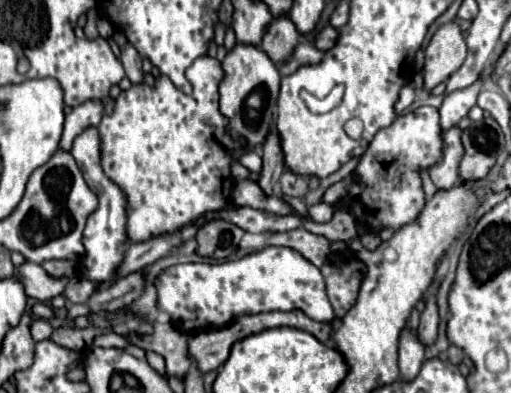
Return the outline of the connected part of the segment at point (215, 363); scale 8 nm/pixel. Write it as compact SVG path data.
M292 310L292 312L266 312L266 314L252 314L252 316L242 316L238 318L234 324L226 326L226 328L220 328L220 330L208 330L208 332L202 332L194 338L188 340L188 356L194 360L194 366L206 374L210 370L216 370L220 368L226 360L228 360L228 354L230 354L230 348L236 340L244 338L244 336L250 336L250 334L256 334L256 332L262 332L266 328L278 328L278 326L292 326L292 328L300 328L308 334L312 334L314 338L318 338L320 342L328 342L330 340L330 326L328 324L322 324L322 322L316 322L312 318L308 318L304 312L300 310Z

